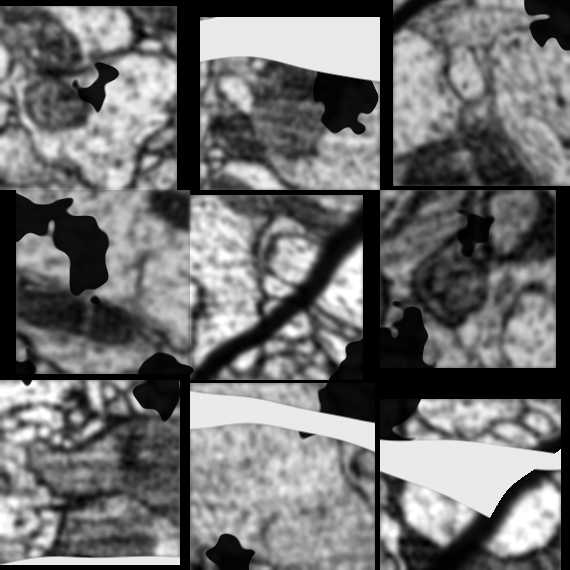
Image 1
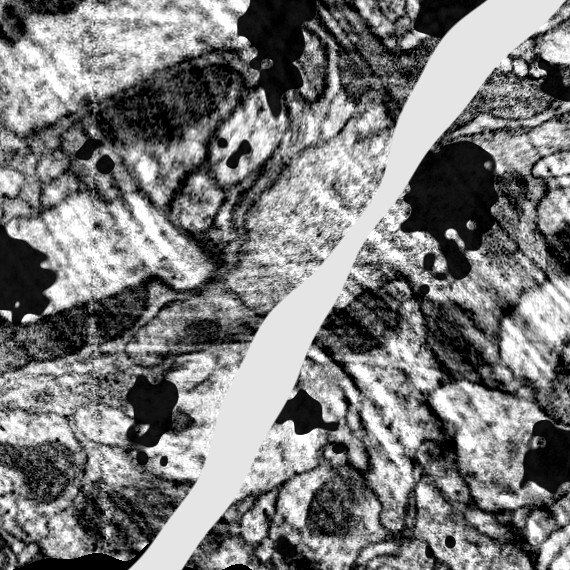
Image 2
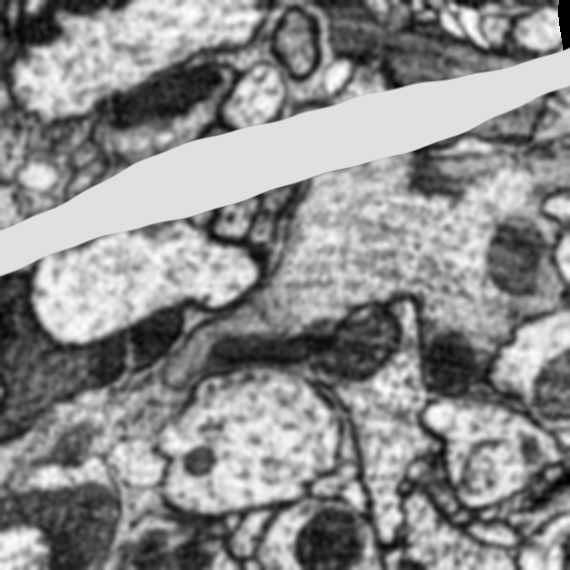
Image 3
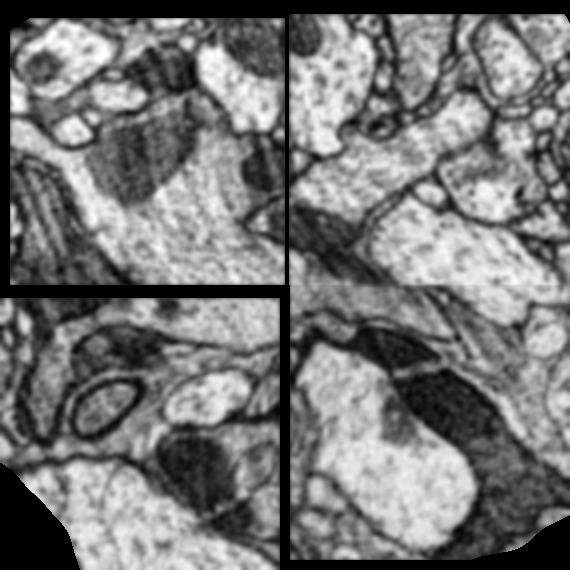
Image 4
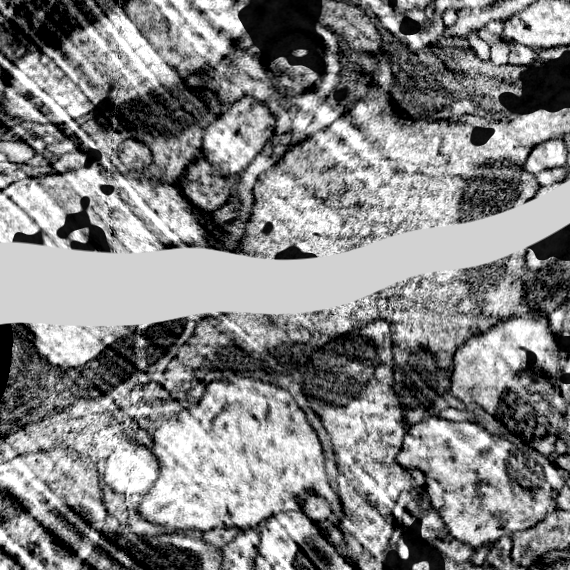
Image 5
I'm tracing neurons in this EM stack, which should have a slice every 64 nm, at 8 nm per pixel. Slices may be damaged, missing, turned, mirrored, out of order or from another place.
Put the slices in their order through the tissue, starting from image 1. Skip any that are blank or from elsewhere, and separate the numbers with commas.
1, 4, 5, 2, 3

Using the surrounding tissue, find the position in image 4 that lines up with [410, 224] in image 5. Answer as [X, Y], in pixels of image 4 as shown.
[187, 214]

